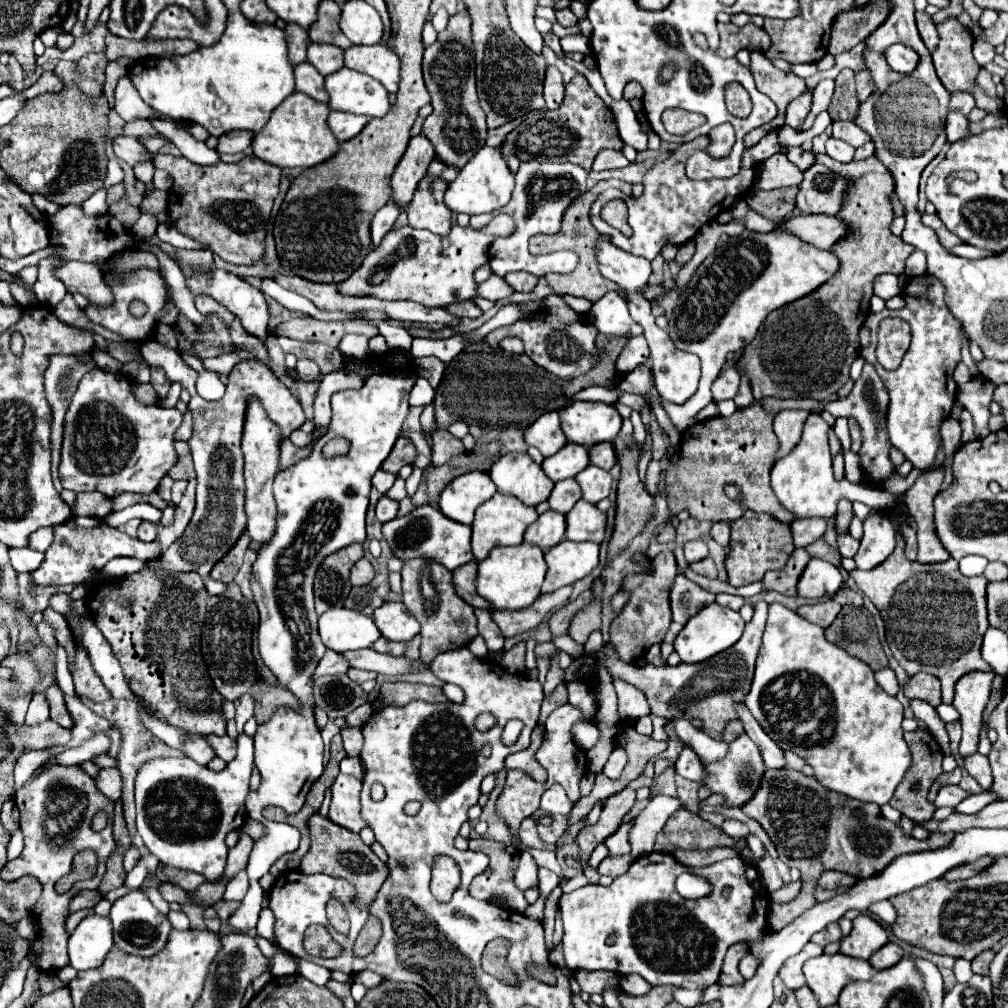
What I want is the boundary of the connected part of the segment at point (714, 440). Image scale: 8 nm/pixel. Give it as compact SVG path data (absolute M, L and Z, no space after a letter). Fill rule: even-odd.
M753 402L747 408L737 410L733 416L717 416L705 422L697 422L681 434L679 462L665 470L665 490L671 516L687 510L697 520L731 522L741 518L747 510L767 512L781 522L791 524L793 514L787 512L777 496L771 492L769 470L773 468L775 454L779 450L777 436L773 432L775 414L767 412L761 402ZM725 486L739 486L741 496L737 500L725 494Z

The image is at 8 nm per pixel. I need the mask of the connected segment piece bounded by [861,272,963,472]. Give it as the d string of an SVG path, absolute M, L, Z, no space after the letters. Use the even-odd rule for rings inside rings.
M927 272L909 278L903 290L903 298L907 302L905 308L895 311L885 308L884 311L871 313L866 318L864 326L867 326L871 332L871 344L861 350L861 356L875 366L877 374L885 382L885 388L891 396L891 404L887 412L887 432L891 444L897 446L897 450L903 452L903 456L911 460L915 468L927 472L935 468L935 456L941 448L939 426L945 418L949 418L949 412L957 396L953 370L961 362L961 348L963 348L961 322L955 320L955 316L947 308L943 284L933 276L929 276ZM890 317L903 318L913 328L911 348L905 352L901 366L891 372L885 370L875 358L879 322Z

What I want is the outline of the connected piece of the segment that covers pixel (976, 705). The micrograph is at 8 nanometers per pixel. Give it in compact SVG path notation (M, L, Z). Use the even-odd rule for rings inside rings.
M969 672L955 686L953 706L961 714L963 738L961 738L959 752L963 758L977 752L981 718L983 718L983 710L989 700L993 678L995 678L993 672Z

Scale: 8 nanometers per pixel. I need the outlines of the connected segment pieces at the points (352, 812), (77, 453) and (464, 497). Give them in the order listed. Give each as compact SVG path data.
M347 774L337 776L337 782L333 784L333 800L331 800L331 808L329 808L329 818L335 824L339 824L351 832L361 832L363 828L369 826L361 816L359 792L361 792L359 778L347 776Z
M89 370L73 396L65 416L65 438L61 452L61 484L73 492L101 492L115 498L123 492L151 494L159 480L177 462L173 434L183 414L175 408L147 406L131 394L131 380L123 372Z
M467 472L455 478L441 494L441 512L455 522L471 524L475 508L487 502L497 492L489 474Z

